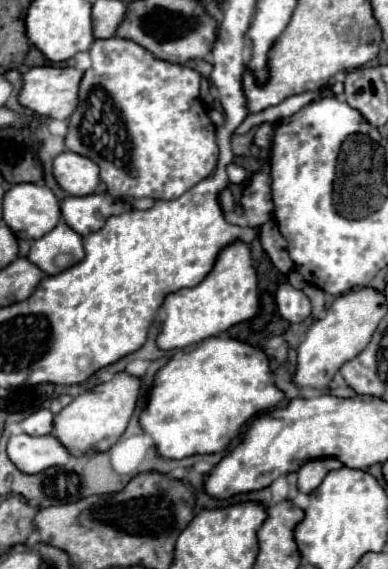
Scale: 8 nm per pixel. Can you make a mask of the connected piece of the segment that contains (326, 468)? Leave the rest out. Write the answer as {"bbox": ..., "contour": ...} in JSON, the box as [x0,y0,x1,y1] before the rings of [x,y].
{"bbox":[297,458,343,494],"contour":[[[321,458],[321,460],[311,460],[311,462],[303,464],[301,470],[297,472],[297,476],[299,476],[299,478],[297,478],[297,488],[299,488],[299,492],[311,494],[331,470],[337,470],[337,468],[341,468],[341,466],[343,466],[343,464],[337,462],[335,458]]]}

